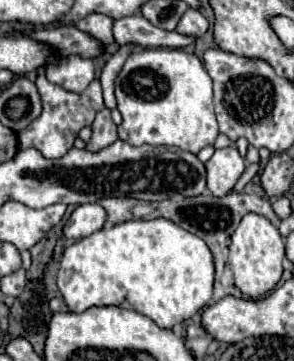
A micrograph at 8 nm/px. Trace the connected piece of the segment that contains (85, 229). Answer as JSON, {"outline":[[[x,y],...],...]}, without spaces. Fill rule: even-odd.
{"outline":[[[80,204],[66,220],[62,234],[66,238],[80,240],[98,232],[104,226],[104,220],[106,220],[106,212],[100,204]]]}

